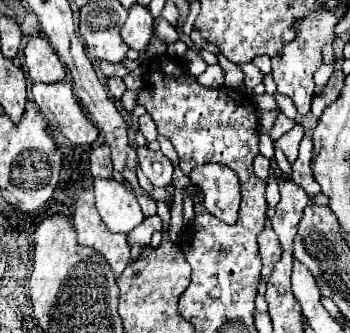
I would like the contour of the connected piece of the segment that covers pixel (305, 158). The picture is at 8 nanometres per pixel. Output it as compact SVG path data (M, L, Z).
M304 135L302 143L300 143L300 153L298 159L292 163L292 177L294 183L298 183L308 197L314 197L316 193L320 193L320 185L314 181L312 175L312 137Z

